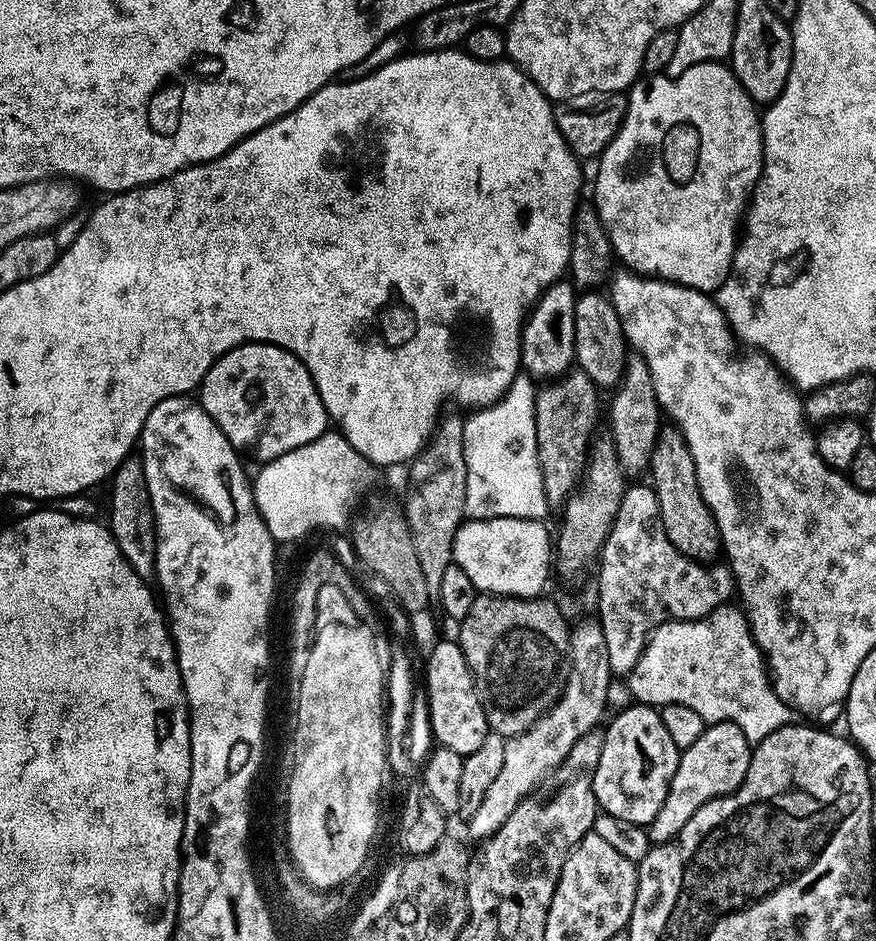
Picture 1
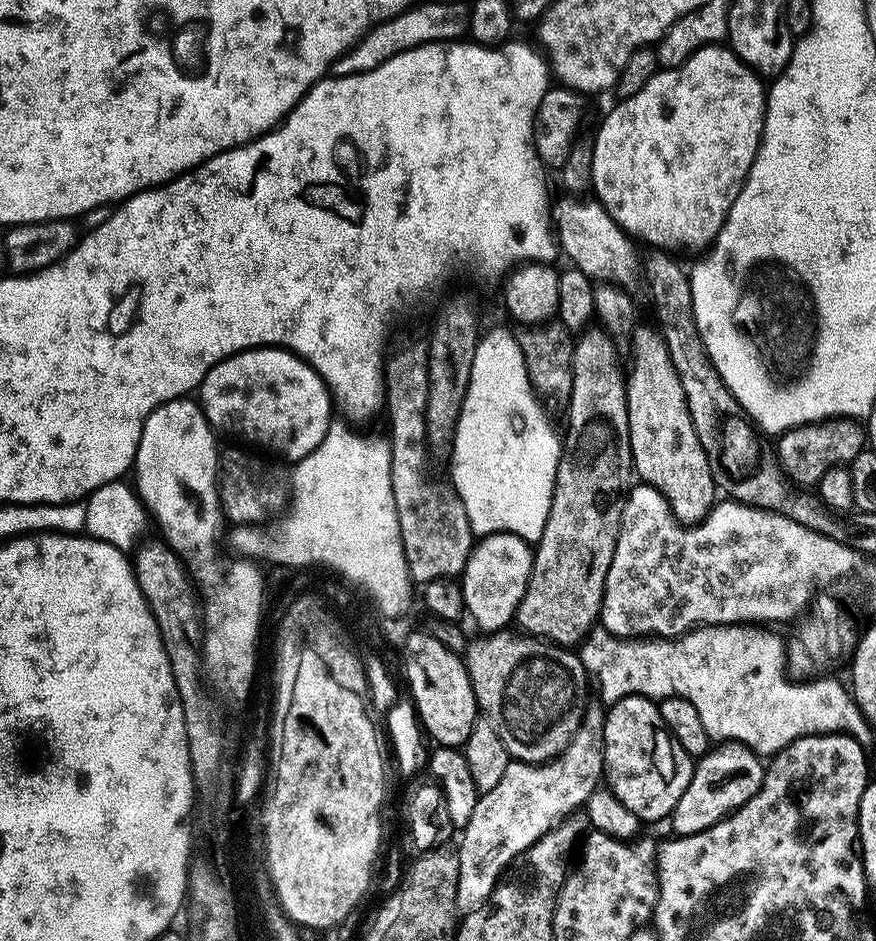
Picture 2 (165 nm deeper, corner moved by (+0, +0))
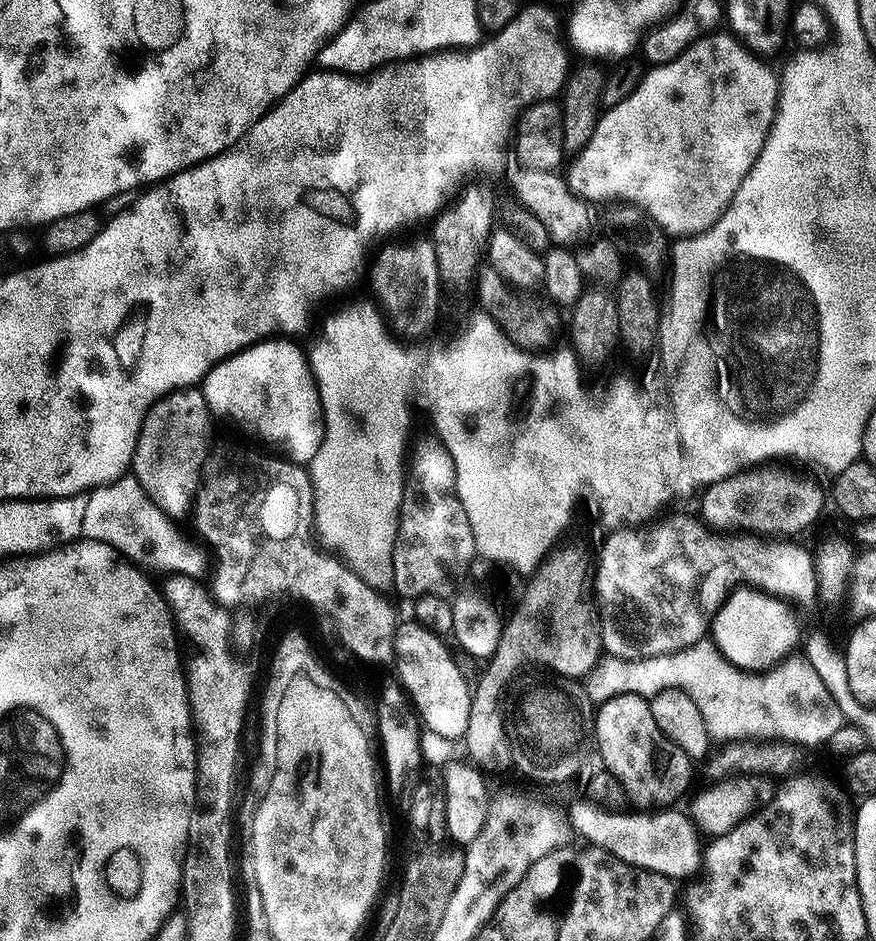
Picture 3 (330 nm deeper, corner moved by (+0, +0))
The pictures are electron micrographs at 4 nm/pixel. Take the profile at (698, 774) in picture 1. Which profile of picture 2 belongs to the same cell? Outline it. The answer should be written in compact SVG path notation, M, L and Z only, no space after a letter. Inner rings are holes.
M720 742L709 747L705 756L695 761L690 778L690 786L678 798L678 806L674 806L670 817L673 833L676 836L698 834L710 826L714 826L732 812L737 812L742 805L750 802L764 781L765 765L761 757L751 752L745 744Z

